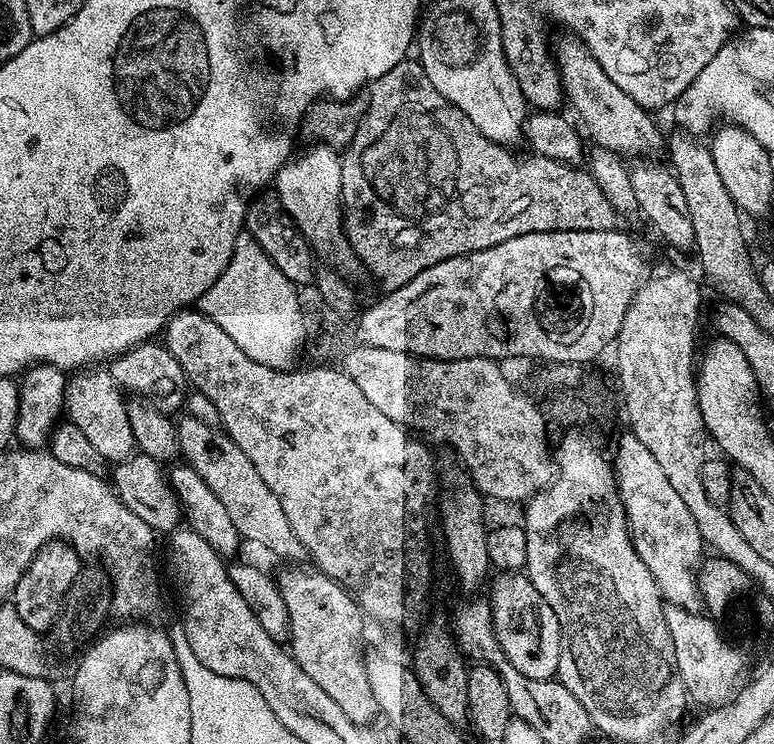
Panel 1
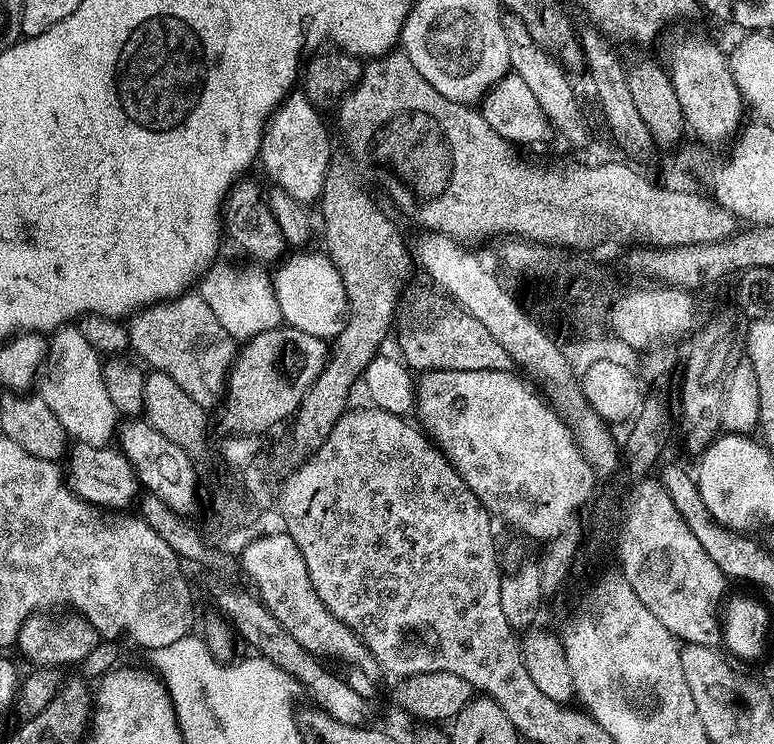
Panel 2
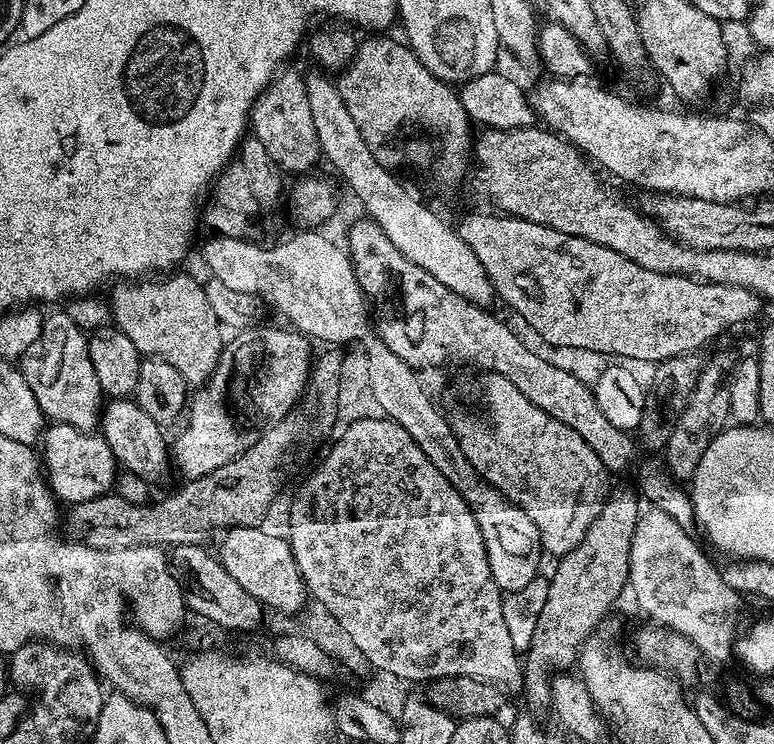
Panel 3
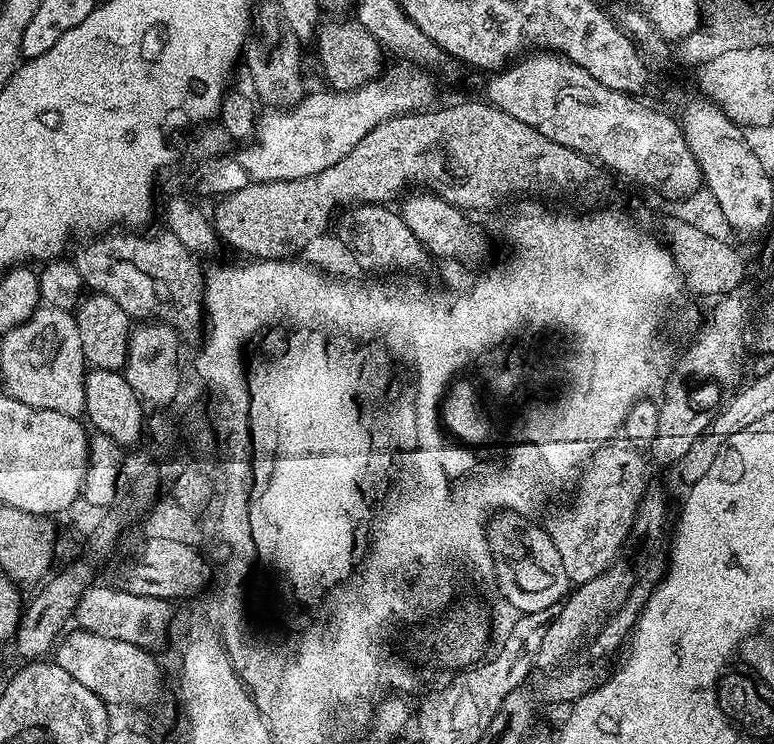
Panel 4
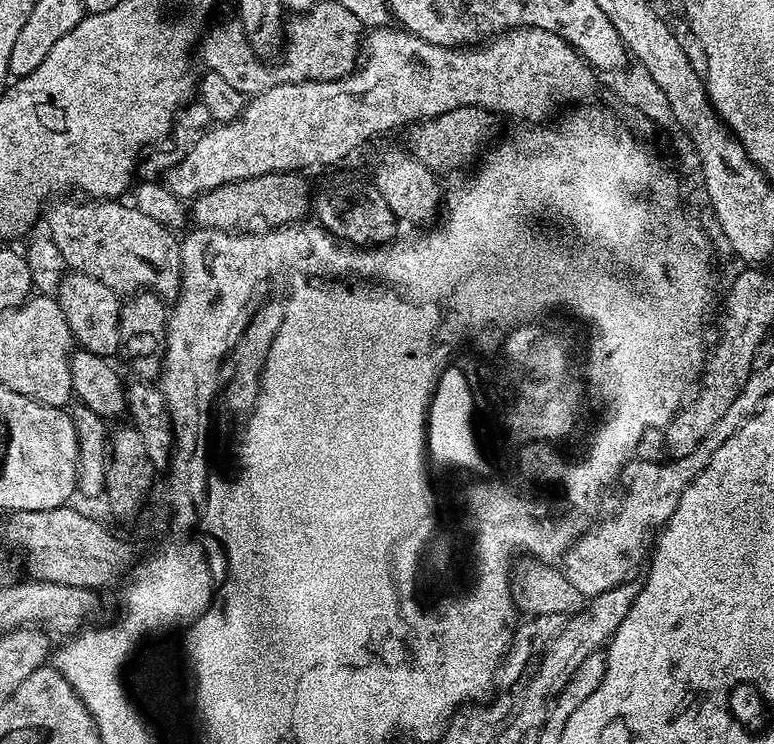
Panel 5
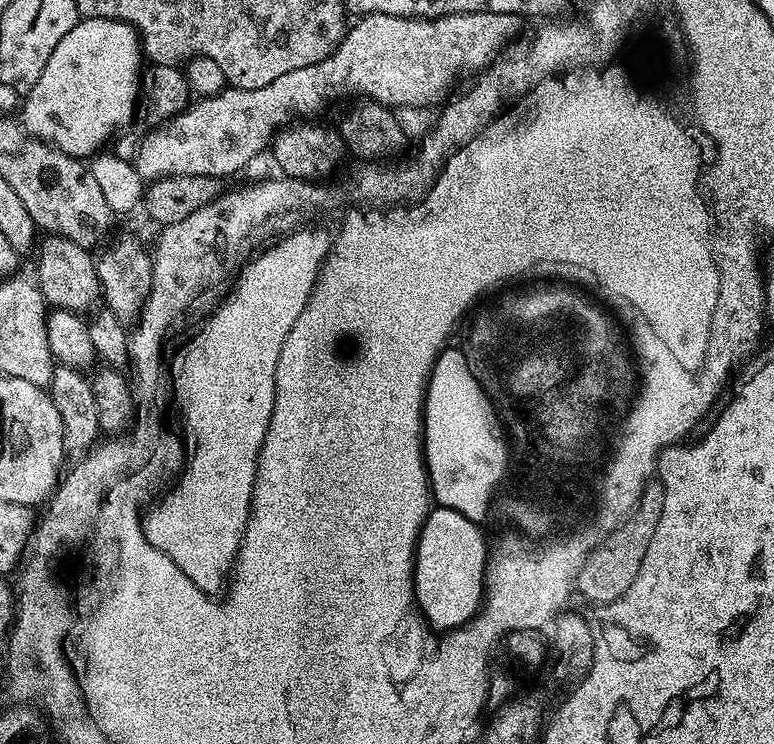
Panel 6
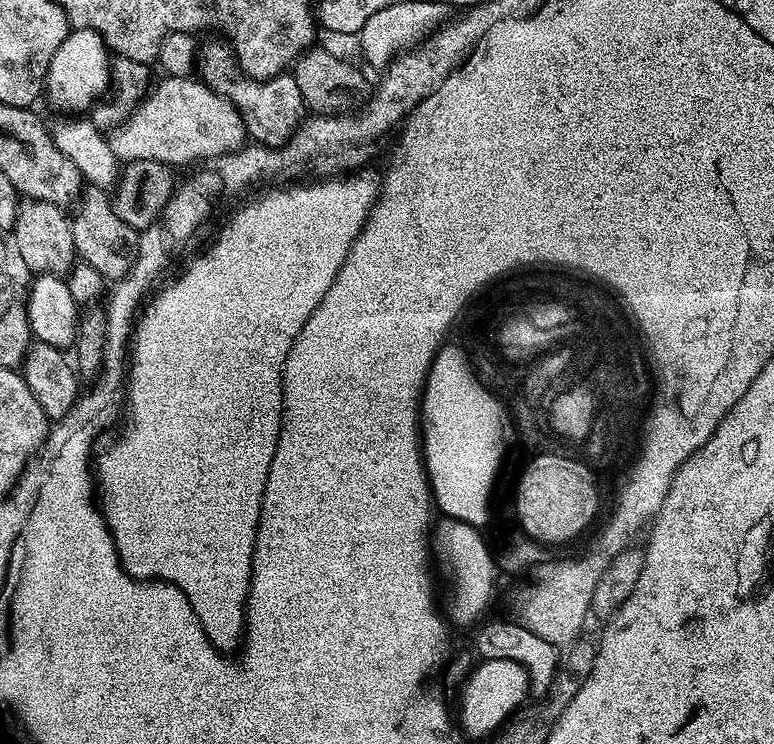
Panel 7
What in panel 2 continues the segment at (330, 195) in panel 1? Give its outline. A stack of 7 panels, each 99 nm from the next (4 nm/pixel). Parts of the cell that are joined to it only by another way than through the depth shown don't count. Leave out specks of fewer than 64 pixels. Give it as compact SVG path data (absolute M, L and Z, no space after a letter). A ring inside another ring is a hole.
M294 90L276 109L264 137L262 164L279 191L296 199L301 205L311 205L324 195L324 183L332 162L334 140L328 137L321 113L313 107L303 91Z

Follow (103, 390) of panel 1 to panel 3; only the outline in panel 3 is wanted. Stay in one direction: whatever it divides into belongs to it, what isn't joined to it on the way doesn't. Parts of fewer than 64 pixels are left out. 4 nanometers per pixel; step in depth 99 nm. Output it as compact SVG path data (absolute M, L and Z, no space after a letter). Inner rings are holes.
M49 311L45 315L38 347L26 349L18 367L49 421L69 424L83 432L93 431L97 427L102 411L102 393L94 366L90 366L88 336L64 311Z

